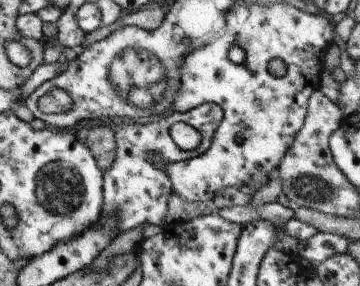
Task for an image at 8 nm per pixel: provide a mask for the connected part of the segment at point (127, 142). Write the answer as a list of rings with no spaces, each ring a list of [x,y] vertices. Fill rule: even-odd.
[[[204,102],[200,106],[186,112],[175,111],[163,116],[158,122],[138,122],[134,125],[129,121],[118,121],[118,132],[115,133],[117,151],[112,166],[103,173],[103,212],[107,217],[116,217],[119,222],[119,234],[134,227],[155,224],[162,226],[167,217],[168,201],[173,195],[173,184],[163,169],[155,168],[147,156],[159,154],[168,162],[188,161],[204,154],[212,144],[214,133],[223,119],[223,110],[214,102]],[[184,122],[192,125],[203,136],[202,143],[194,150],[183,151],[171,137],[170,127]]]

